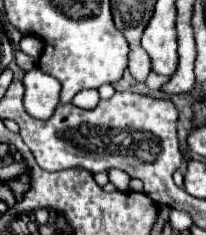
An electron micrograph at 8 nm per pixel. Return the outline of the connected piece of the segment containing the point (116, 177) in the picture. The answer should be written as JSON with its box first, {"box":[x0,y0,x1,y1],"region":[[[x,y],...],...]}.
{"box":[108,168,130,192],"region":[[[112,168],[112,170],[108,170],[108,178],[110,178],[110,182],[112,182],[120,192],[128,190],[130,176],[128,176],[126,172],[122,172],[122,170],[118,170],[118,168]]]}

